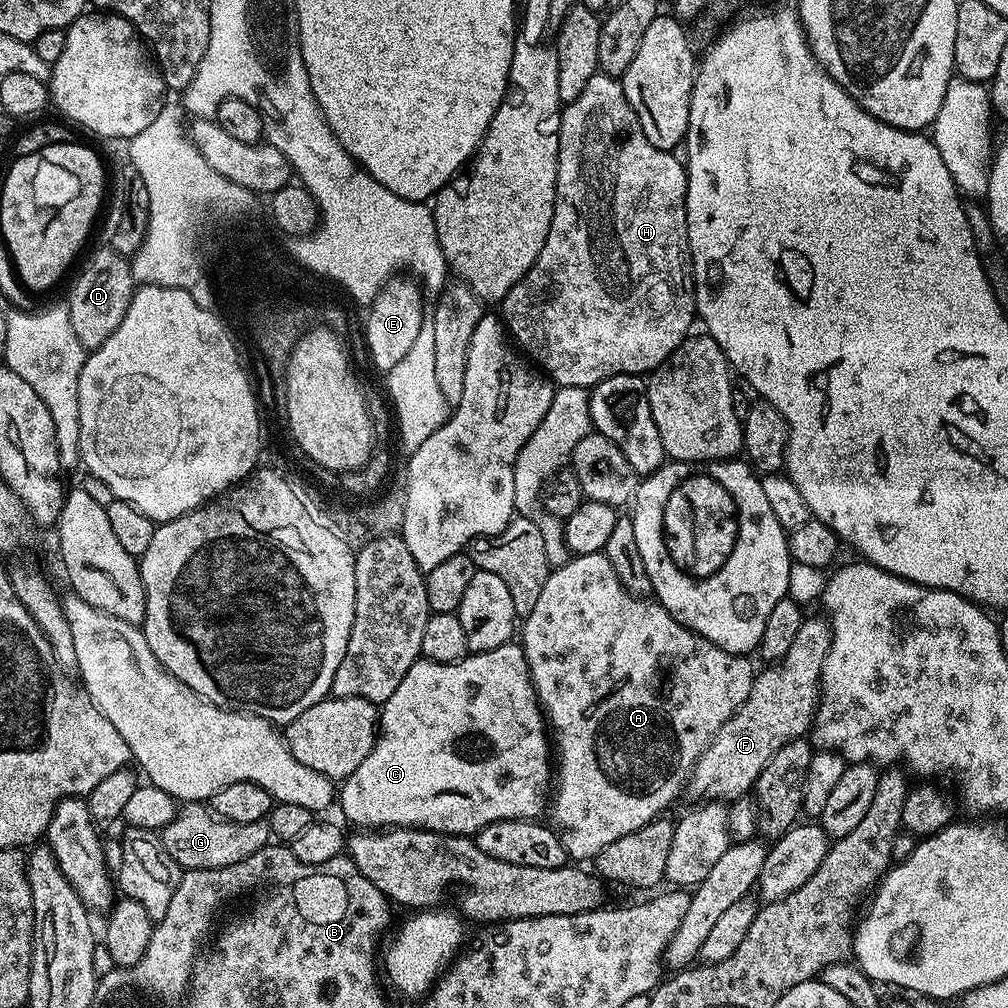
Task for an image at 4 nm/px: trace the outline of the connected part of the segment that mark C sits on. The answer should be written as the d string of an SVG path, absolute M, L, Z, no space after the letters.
M509 642L489 652L469 654L456 664L439 664L433 660L419 659L406 670L406 678L398 682L398 690L390 694L378 712L378 735L370 754L362 766L354 770L338 788L338 808L357 829L383 830L386 828L425 828L431 832L445 832L455 836L468 836L485 828L490 822L499 820L536 820L539 812L546 808L550 796L550 781L554 776L554 760L550 755L550 728L544 719L544 709L530 678L524 650L519 643Z

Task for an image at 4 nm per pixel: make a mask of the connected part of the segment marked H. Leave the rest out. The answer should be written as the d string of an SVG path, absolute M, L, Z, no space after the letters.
M597 71L596 75L590 78L590 82L586 82L582 94L578 94L578 98L574 98L574 102L563 105L560 114L556 201L554 202L554 218L550 222L550 234L546 234L542 254L538 254L534 266L530 266L530 270L505 294L502 301L502 307L504 307L502 319L511 339L532 360L534 358L541 364L539 367L543 369L547 378L554 385L561 388L591 390L598 382L602 382L606 378L614 378L618 374L630 374L631 376L651 374L693 331L692 319L695 321L698 313L696 310L696 279L692 276L692 255L688 249L687 189L688 173L685 165L680 164L671 152L658 150L658 146L650 146L646 134L642 134L638 114L634 114L634 106L630 106L630 102L626 102L624 85L617 77L607 76L605 72Z

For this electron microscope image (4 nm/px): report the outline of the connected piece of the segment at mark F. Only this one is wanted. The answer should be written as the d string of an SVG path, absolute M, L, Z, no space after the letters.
M805 619L784 659L765 667L768 669L753 679L746 702L742 702L740 709L718 730L692 767L686 789L686 796L692 802L731 802L749 795L766 762L770 762L786 742L809 735L812 721L816 719L816 706L820 703L820 675L831 641L832 627L827 619Z

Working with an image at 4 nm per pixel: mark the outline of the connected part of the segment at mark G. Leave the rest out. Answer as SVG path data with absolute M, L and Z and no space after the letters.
M200 802L185 803L176 817L162 829L159 837L166 846L166 854L170 854L170 858L174 858L174 862L178 862L184 870L234 866L234 862L242 862L270 844L270 833L264 820L235 824L220 819L211 807Z

